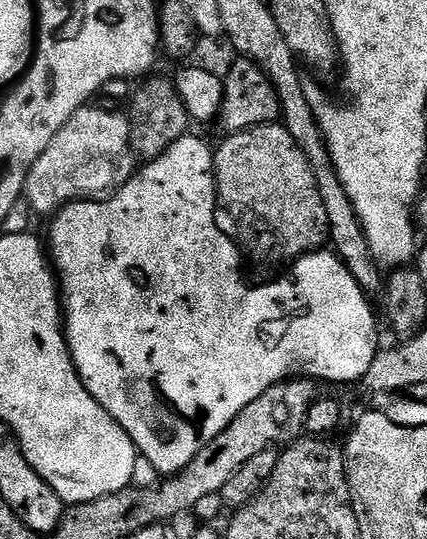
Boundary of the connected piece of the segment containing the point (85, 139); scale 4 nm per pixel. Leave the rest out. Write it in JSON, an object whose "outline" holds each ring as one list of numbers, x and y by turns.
{"outline":[[96,105,80,107,55,133,43,157,31,165,25,178,23,199,34,216,52,217,67,203,97,201,108,196,134,174,134,156,129,146,129,120,124,114,104,112]]}

